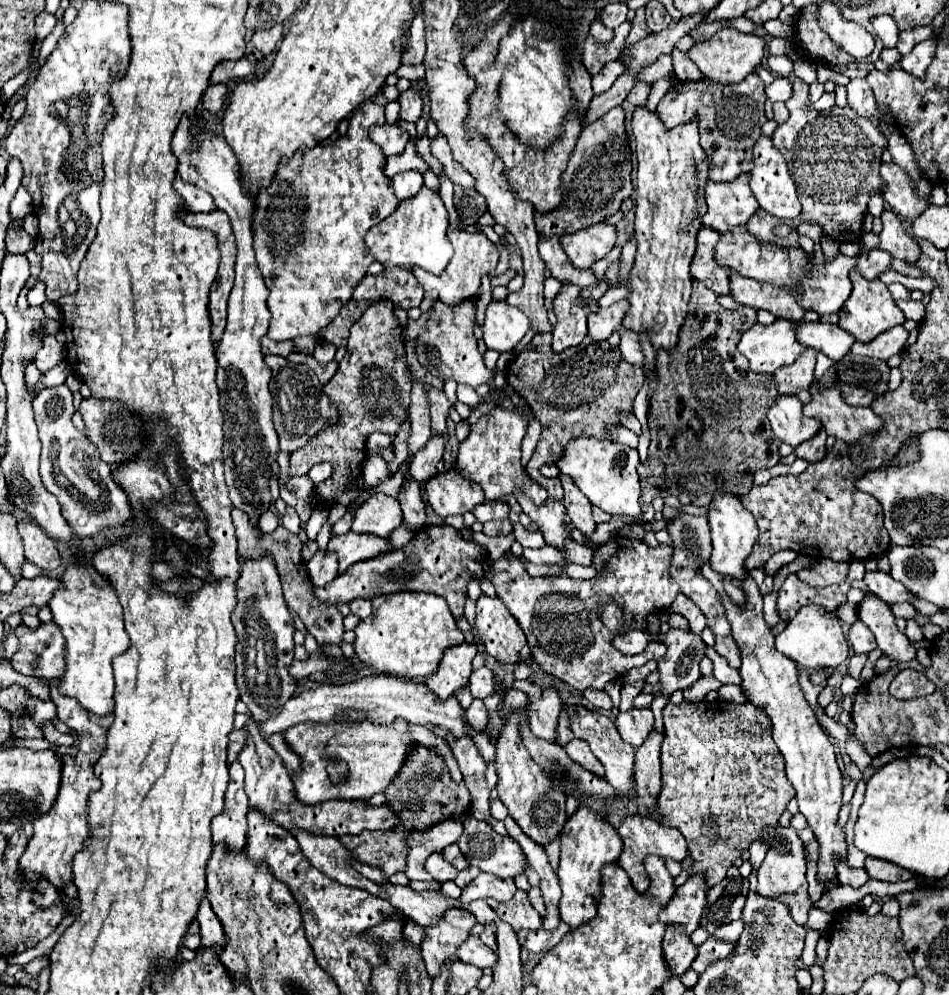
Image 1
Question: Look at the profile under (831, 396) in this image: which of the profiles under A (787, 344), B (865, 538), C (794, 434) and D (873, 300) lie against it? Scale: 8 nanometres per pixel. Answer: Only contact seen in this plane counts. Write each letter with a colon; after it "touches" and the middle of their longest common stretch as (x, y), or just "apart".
A: apart
B: touches (844, 441)
C: touches (811, 417)
D: apart

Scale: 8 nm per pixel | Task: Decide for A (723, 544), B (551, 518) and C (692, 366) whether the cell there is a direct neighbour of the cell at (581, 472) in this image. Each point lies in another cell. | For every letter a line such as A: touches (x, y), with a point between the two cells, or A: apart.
A: apart
B: apart
C: touches (640, 489)

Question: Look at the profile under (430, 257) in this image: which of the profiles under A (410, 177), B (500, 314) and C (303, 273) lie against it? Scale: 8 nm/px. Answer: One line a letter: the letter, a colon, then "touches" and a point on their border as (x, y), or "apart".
A: touches (412, 196)
B: apart
C: touches (373, 226)

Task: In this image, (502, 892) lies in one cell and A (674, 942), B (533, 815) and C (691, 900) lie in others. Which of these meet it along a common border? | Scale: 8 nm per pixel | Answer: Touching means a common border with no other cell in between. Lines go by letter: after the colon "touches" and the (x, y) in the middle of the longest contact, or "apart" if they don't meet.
A: apart
B: apart
C: apart

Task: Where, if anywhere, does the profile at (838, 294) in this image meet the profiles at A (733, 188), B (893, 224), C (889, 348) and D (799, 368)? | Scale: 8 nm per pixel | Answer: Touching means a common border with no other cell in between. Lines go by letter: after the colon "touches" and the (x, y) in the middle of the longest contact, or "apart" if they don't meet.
A: touches (733, 227)
B: touches (885, 251)
C: apart
D: apart

